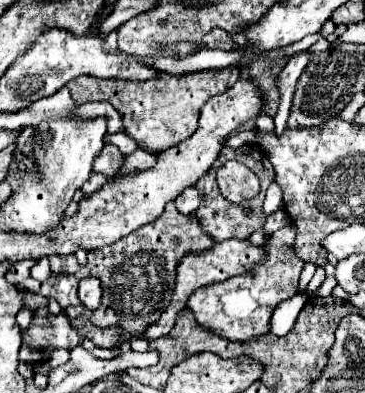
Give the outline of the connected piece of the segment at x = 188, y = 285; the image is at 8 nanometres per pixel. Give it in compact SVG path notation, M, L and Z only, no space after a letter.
M227 239L223 243L215 243L211 249L207 251L201 251L201 253L189 253L185 255L179 265L177 265L177 275L175 275L175 289L173 289L173 297L171 297L171 303L167 305L167 309L161 313L161 317L151 323L145 333L139 333L135 337L141 337L141 339L149 339L149 341L155 341L163 335L167 335L171 331L171 327L175 325L175 315L185 309L187 305L187 299L193 291L197 291L199 287L207 287L207 285L213 285L213 283L219 283L219 281L225 281L229 277L235 277L235 275L243 275L247 271L251 271L251 267L263 257L263 247L255 247L251 245L249 241L239 241L239 239Z

